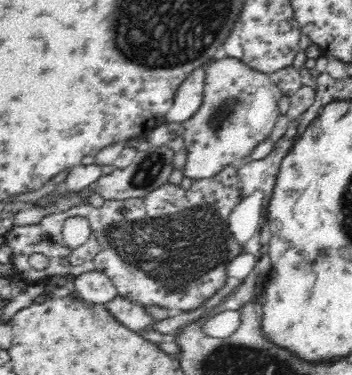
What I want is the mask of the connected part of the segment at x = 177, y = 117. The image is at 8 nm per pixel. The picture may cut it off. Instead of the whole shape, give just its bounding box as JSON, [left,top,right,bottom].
[165,67,206,124]

